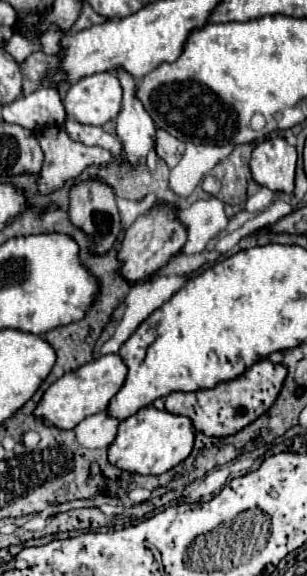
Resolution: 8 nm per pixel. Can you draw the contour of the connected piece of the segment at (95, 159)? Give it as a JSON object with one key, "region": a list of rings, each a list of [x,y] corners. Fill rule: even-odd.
{"region":[[[46,127],[38,133],[38,143],[44,151],[44,165],[40,171],[40,179],[38,179],[38,195],[52,195],[54,191],[62,189],[68,181],[78,179],[86,167],[90,165],[98,165],[98,167],[106,167],[112,163],[114,155],[108,149],[102,147],[88,147],[82,143],[74,143],[66,131],[62,127]]]}

